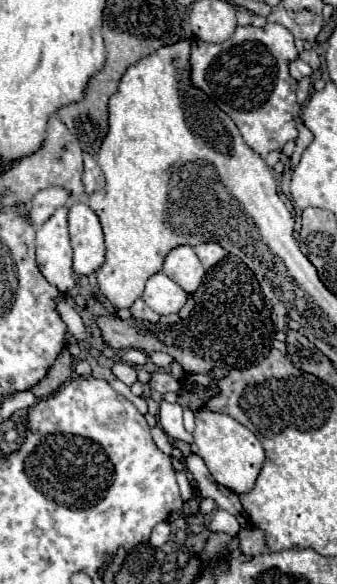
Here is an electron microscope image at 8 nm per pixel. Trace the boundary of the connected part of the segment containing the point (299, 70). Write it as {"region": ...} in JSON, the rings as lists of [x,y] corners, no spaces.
{"region":[[[293,60],[291,64],[289,64],[289,74],[295,78],[295,80],[301,80],[301,78],[305,78],[305,76],[311,76],[313,74],[313,70],[311,70],[311,66],[309,64],[305,64],[303,60]]]}

